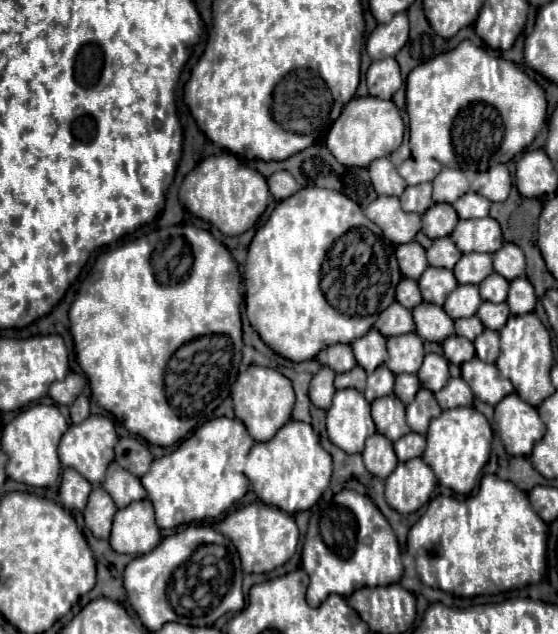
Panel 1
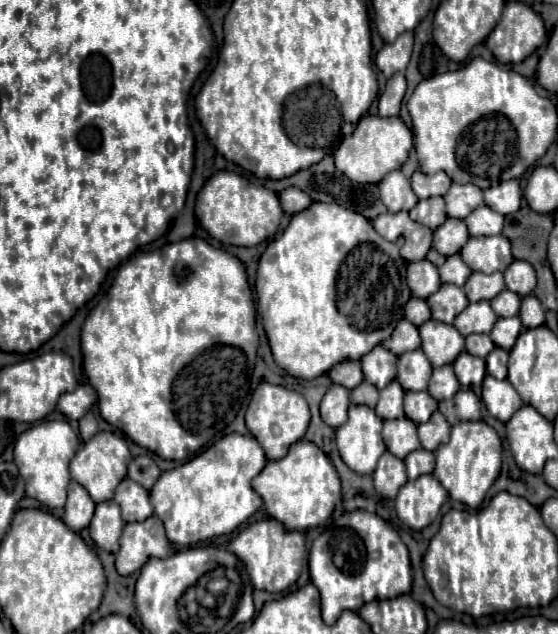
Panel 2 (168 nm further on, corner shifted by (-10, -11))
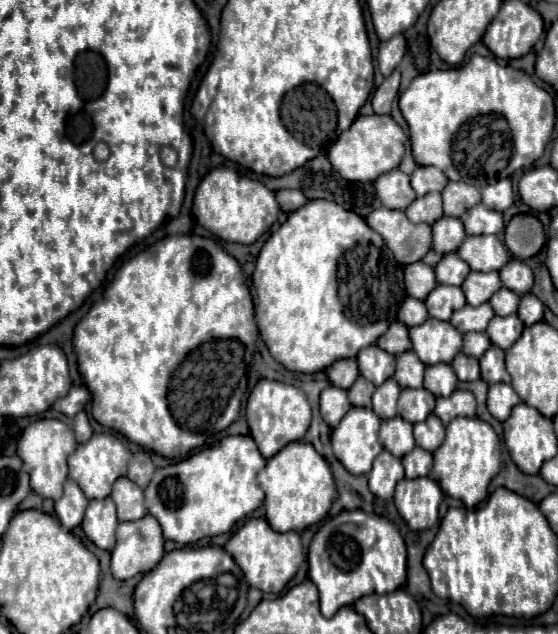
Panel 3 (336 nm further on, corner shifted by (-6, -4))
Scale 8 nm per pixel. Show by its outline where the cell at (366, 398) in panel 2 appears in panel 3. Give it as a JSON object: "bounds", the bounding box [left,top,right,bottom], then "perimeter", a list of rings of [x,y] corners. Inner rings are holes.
{"bounds":[347,376,375,408],"perimeter":[[[359,376],[347,392],[349,392],[349,400],[353,406],[371,408],[371,396],[375,392],[375,386],[369,380],[363,380],[363,376]]]}

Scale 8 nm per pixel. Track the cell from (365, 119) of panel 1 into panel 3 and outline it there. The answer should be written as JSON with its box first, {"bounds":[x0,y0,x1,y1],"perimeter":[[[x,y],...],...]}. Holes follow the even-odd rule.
{"bounds":[327,114,407,182],"perimeter":[[[371,114],[371,116],[357,116],[355,122],[347,132],[339,134],[339,140],[329,148],[327,156],[333,168],[351,182],[373,182],[377,180],[383,172],[389,172],[391,168],[397,168],[403,152],[405,152],[405,142],[407,134],[403,128],[387,114]]]}

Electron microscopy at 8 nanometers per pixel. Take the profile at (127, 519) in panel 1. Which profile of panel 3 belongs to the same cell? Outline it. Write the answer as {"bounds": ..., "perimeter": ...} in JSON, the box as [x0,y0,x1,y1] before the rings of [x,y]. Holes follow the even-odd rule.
{"bounds":[111,514,163,580],"perimeter":[[[145,514],[135,522],[119,522],[117,544],[111,550],[111,572],[117,580],[149,572],[163,556],[163,534],[159,522]]]}

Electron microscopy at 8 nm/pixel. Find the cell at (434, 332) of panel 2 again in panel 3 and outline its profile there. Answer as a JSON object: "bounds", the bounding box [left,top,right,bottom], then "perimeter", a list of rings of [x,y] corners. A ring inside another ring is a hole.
{"bounds":[409,318,463,364],"perimeter":[[[427,318],[423,324],[409,328],[413,350],[423,364],[449,364],[461,352],[463,334],[455,332],[449,322]]]}

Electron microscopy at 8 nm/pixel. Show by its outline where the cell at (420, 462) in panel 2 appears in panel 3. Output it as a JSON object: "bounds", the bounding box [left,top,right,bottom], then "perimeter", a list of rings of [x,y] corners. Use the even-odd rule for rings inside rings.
{"bounds":[401,446,431,478],"perimeter":[[[415,446],[407,456],[401,458],[403,468],[405,468],[405,478],[411,476],[427,476],[431,472],[431,452]]]}

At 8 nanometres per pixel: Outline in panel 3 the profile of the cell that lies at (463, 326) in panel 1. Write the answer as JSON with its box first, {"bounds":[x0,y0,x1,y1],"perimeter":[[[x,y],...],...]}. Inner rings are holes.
{"bounds":[463,332,491,358],"perimeter":[[[467,332],[463,336],[463,352],[471,354],[471,356],[479,358],[489,346],[491,346],[491,340],[485,332]]]}

